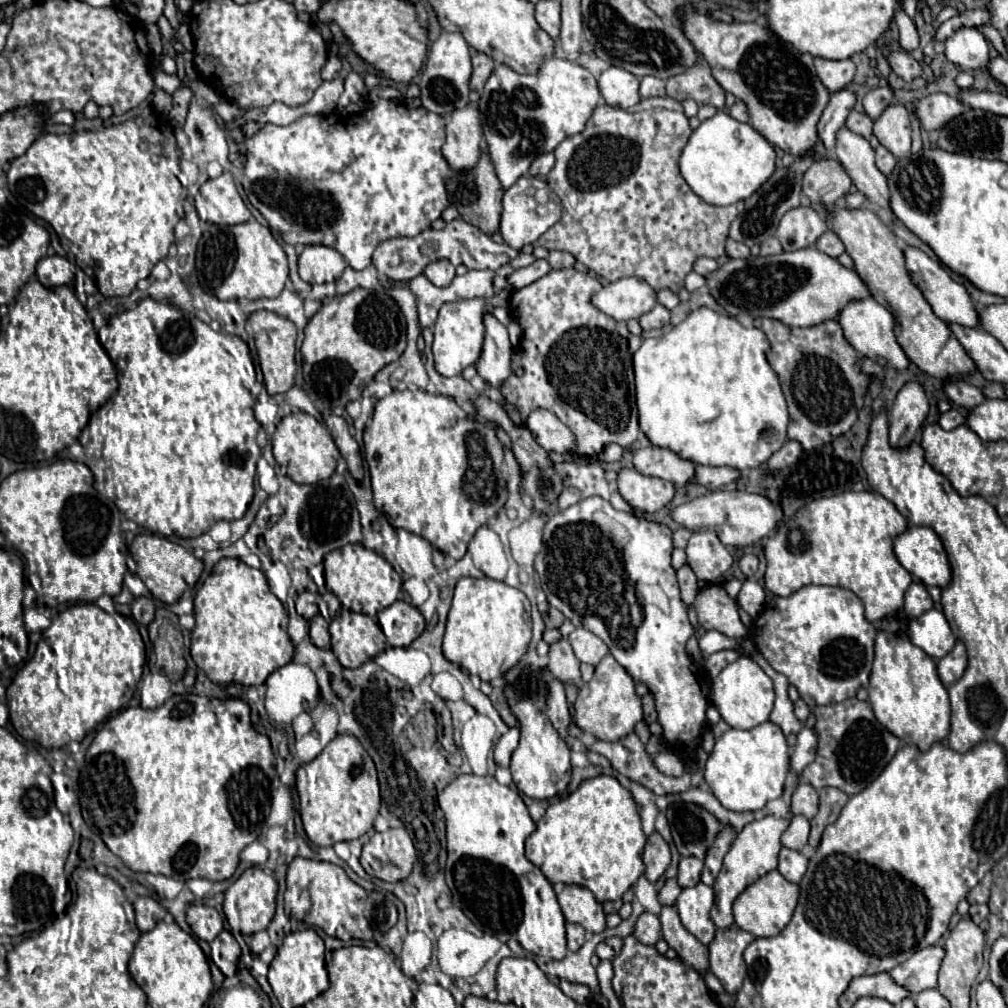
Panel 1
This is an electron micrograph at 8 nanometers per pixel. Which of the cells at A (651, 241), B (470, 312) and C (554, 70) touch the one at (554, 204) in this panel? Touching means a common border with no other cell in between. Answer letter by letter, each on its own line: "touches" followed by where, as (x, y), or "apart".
A: touches (561, 210)
B: apart
C: touches (515, 182)

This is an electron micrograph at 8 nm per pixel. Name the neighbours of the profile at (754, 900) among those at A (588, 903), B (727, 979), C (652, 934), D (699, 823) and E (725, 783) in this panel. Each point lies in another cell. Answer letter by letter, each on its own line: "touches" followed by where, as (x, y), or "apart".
A: apart
B: touches (745, 930)
C: apart
D: apart
E: apart

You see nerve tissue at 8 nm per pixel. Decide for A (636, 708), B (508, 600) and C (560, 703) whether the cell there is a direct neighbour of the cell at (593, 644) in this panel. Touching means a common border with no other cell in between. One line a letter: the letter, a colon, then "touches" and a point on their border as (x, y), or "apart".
A: touches (601, 658)
B: apart
C: apart

